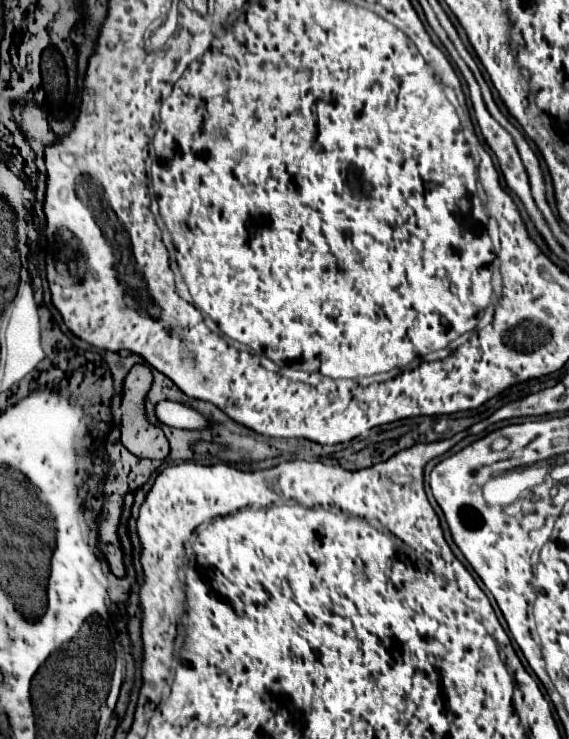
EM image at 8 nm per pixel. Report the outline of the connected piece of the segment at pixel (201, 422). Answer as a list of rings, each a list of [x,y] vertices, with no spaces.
[[[163,400],[155,406],[155,418],[161,426],[171,426],[179,430],[205,430],[211,426],[211,420],[195,408],[171,400]]]

